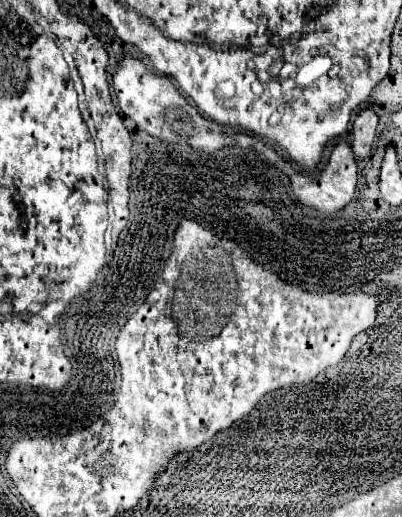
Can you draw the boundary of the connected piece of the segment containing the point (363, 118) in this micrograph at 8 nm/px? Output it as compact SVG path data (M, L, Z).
M365 109L361 111L357 117L355 117L355 123L353 123L353 141L351 141L351 149L357 157L365 159L369 157L371 149L373 149L373 141L375 141L375 127L377 127L377 115L371 111L371 109Z

